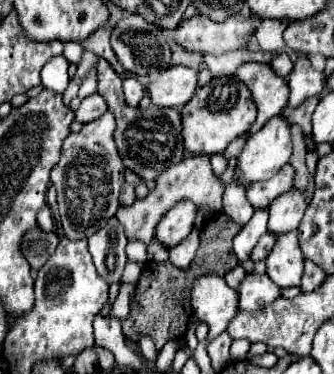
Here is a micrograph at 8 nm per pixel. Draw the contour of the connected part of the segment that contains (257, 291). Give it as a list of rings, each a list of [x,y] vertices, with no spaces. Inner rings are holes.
[[[246,275],[238,287],[238,309],[258,311],[280,297],[280,287],[274,287],[268,275]]]

